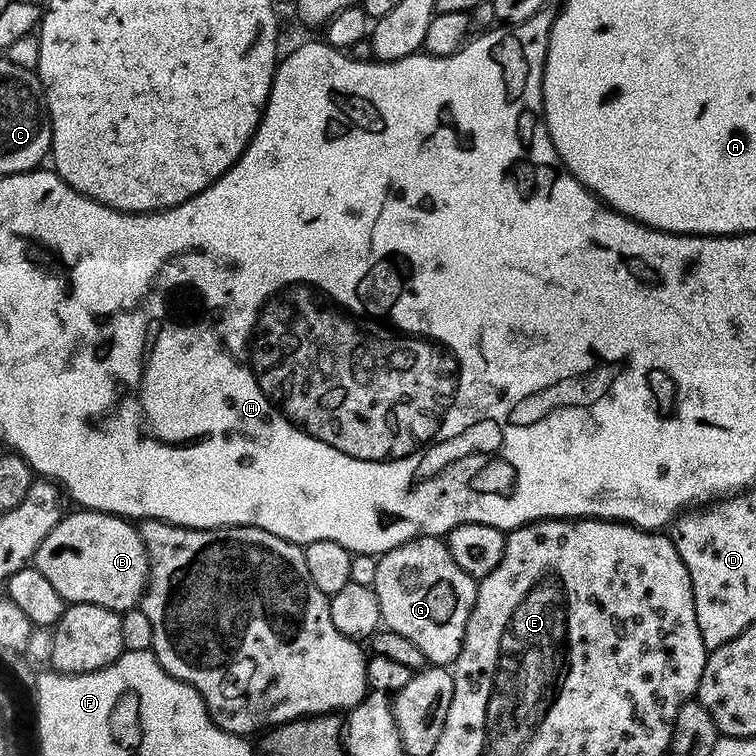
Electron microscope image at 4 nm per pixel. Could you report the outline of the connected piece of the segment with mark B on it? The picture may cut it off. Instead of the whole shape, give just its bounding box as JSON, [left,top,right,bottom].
[34,510,148,613]

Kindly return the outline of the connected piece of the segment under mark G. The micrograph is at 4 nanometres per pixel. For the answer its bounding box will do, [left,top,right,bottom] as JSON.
[372,536,477,666]

